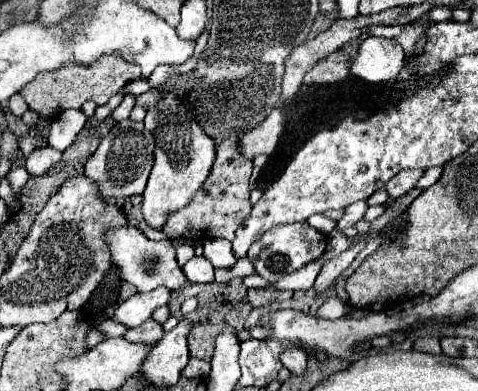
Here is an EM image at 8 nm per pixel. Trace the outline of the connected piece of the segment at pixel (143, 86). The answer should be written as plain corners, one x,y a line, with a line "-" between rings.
144,78
134,80
134,82
130,82
130,84
126,86
126,92
128,92
128,94
134,94
134,96
140,96
140,94
144,94
144,92
148,92
148,90
152,90
152,86
150,86
148,80
144,80

